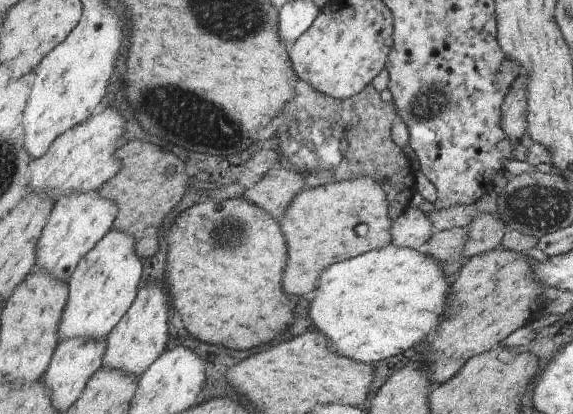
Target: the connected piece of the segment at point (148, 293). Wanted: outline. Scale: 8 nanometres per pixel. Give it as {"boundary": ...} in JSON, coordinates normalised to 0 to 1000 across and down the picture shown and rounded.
{"boundary":[[[251,686],[244,691],[241,715],[220,763],[209,773],[201,795],[187,812],[187,853],[182,862],[180,889],[216,894],[230,908],[246,906],[269,879],[276,862],[290,845],[293,831],[293,744],[298,720],[283,688]]]}

